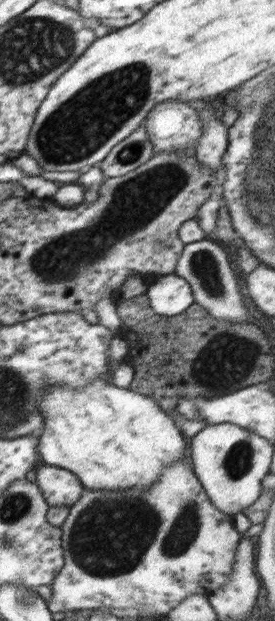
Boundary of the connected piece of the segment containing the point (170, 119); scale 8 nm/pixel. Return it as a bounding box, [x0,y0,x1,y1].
[144,100,204,153]

